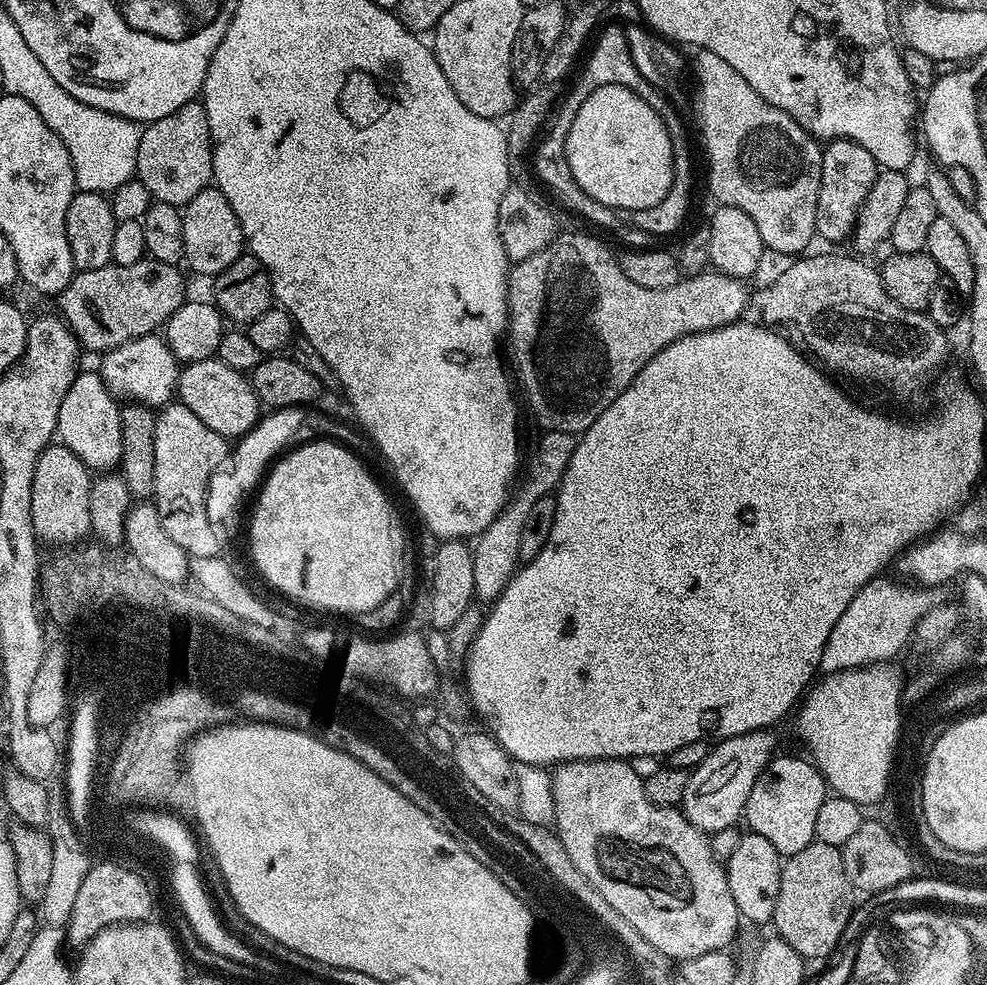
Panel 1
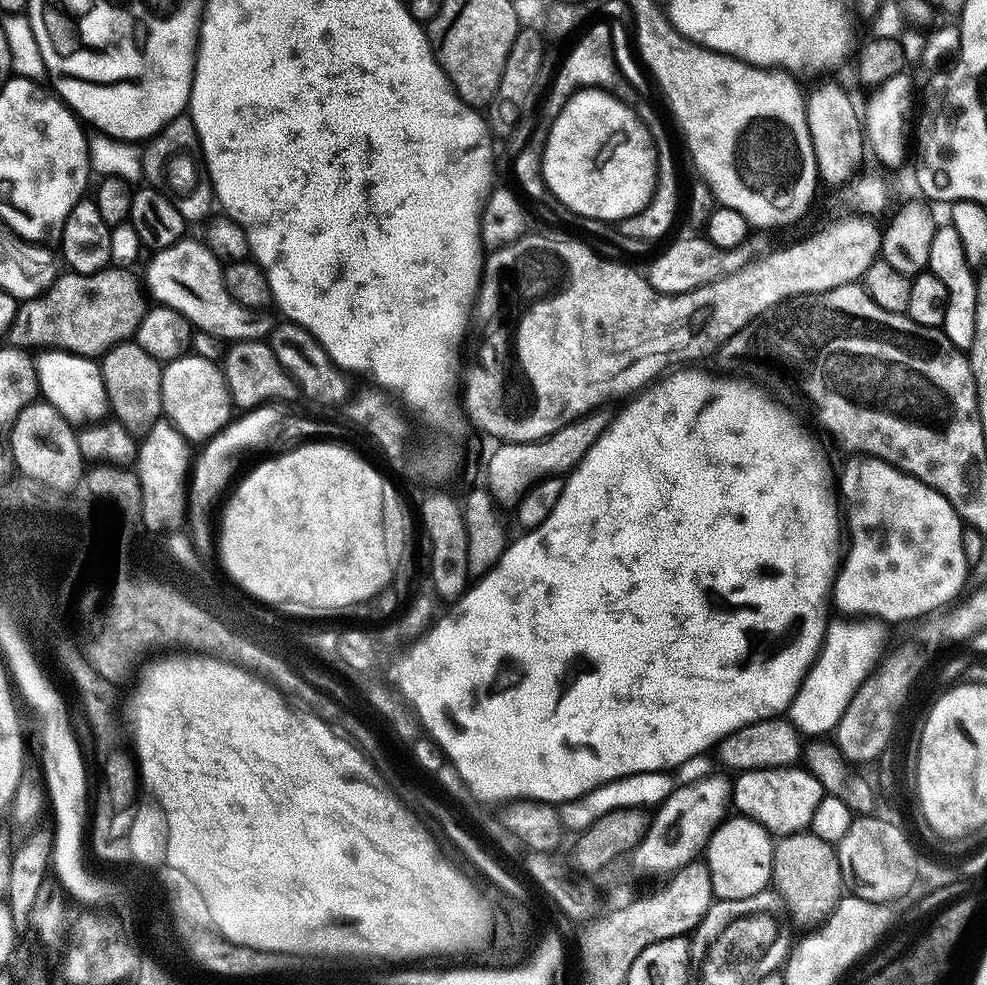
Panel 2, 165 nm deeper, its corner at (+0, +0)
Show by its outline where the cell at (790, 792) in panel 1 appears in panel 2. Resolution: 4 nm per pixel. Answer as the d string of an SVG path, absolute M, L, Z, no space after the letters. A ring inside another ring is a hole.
M803 766L741 771L732 785L732 804L739 815L758 822L773 837L805 831L814 818L814 809L826 795L822 782Z

